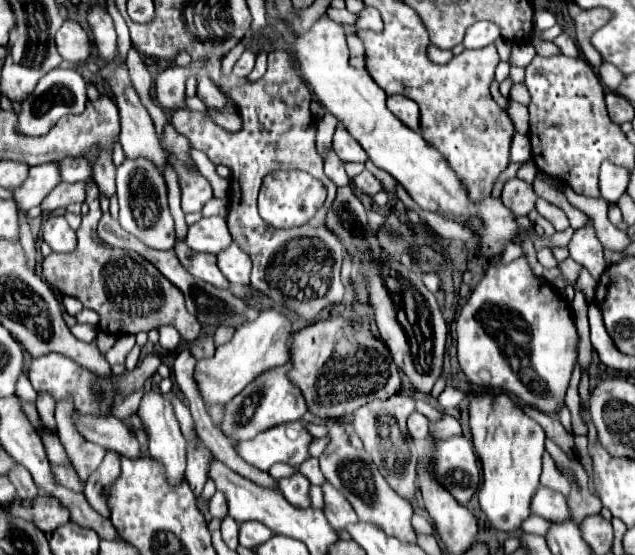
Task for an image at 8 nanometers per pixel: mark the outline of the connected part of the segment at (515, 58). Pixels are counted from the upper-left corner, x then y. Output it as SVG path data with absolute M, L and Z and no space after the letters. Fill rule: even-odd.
M530 42L514 44L514 48L512 48L512 58L510 58L510 66L520 66L520 68L524 68L524 66L528 66L528 62L530 62L534 56L536 56L536 50L532 48Z

